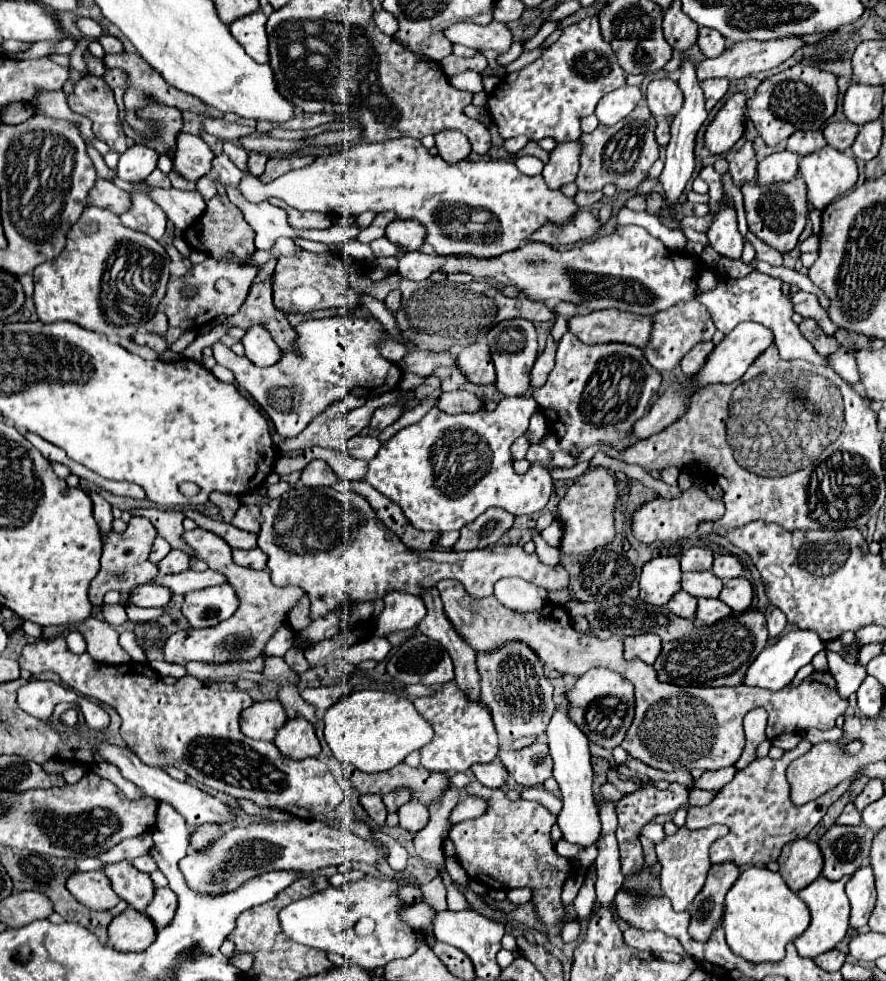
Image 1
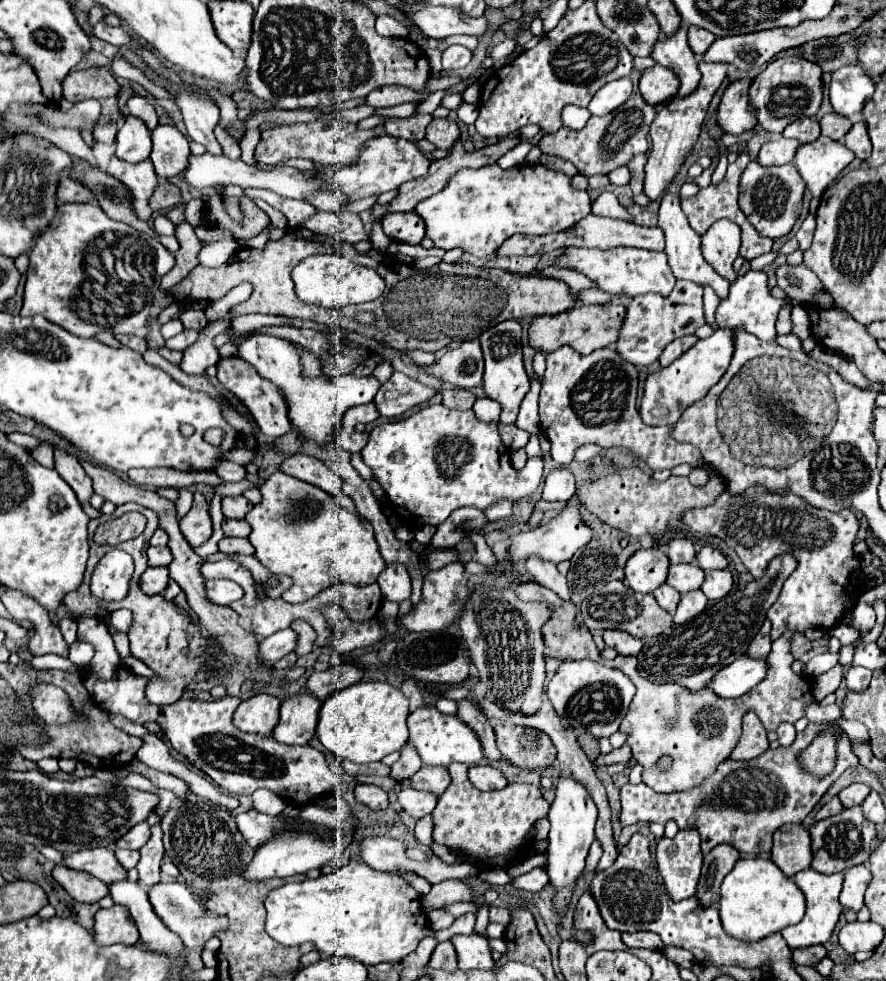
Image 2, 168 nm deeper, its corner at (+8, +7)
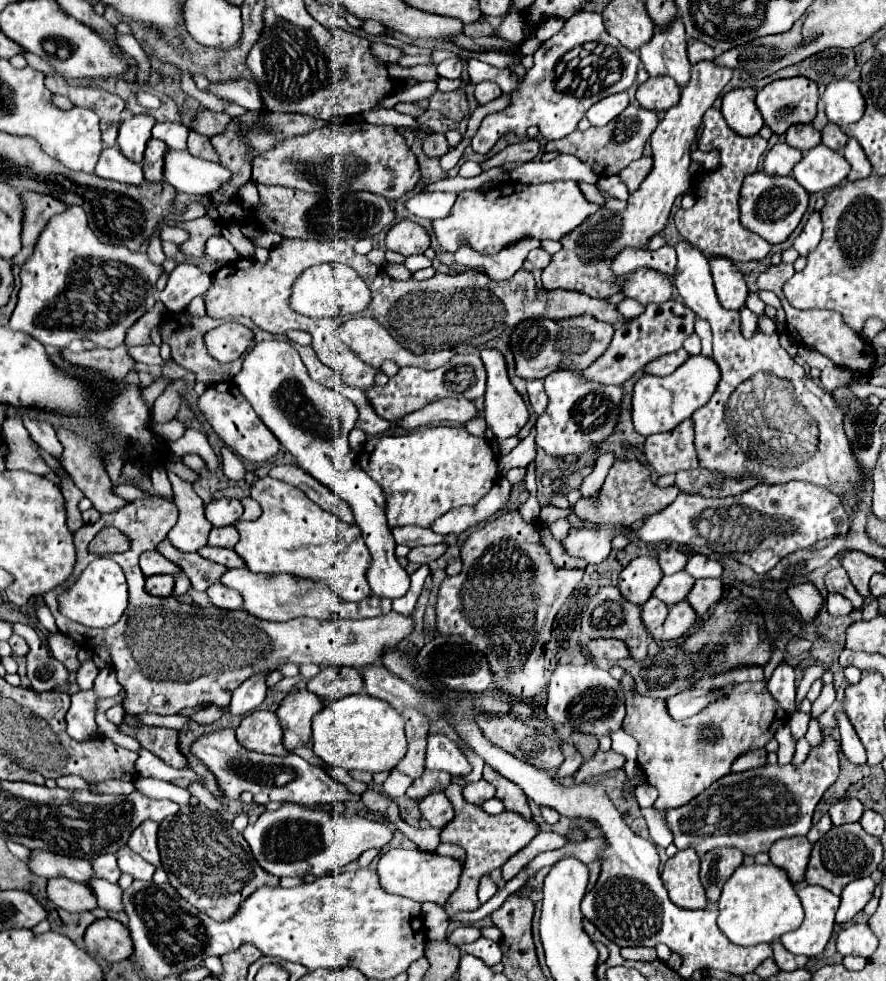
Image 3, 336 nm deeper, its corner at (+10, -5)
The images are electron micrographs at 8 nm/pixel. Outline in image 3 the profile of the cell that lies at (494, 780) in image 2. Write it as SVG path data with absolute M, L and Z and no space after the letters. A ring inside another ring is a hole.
M479 780L479 782L471 782L463 788L463 796L465 800L469 800L471 804L483 804L485 800L493 798L495 796L495 788L485 782L485 780Z

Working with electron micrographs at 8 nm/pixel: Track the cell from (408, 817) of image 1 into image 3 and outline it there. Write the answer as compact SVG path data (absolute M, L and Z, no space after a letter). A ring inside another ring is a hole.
M435 792L425 798L419 798L417 806L421 812L421 820L433 828L443 828L453 818L453 806L449 804L443 792Z

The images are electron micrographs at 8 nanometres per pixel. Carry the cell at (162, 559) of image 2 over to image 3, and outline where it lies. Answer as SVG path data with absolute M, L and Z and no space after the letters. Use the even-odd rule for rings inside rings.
M151 550L151 552L143 552L141 554L141 562L139 562L141 570L145 576L153 576L153 574L179 574L181 568L177 568L173 562L165 560L159 552Z

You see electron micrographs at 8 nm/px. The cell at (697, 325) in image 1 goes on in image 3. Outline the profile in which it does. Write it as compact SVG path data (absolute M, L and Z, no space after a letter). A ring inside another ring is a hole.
M667 300L663 304L649 304L645 306L643 314L627 320L621 328L615 330L615 336L605 354L597 358L581 374L593 382L621 386L625 380L643 370L651 360L669 352L677 352L683 346L683 342L693 334L695 320L697 320L695 312L677 300Z

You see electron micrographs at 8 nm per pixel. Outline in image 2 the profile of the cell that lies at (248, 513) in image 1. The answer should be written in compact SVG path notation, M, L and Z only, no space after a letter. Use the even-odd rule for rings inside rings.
M225 496L221 506L223 506L225 518L243 518L251 510L249 500L243 496Z

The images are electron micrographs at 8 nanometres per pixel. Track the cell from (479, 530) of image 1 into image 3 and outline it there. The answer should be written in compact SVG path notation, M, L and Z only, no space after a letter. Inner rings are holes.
M435 544L435 546L417 546L409 552L409 560L411 562L417 562L417 564L423 564L423 562L433 562L435 558L443 556L447 550L447 544Z

